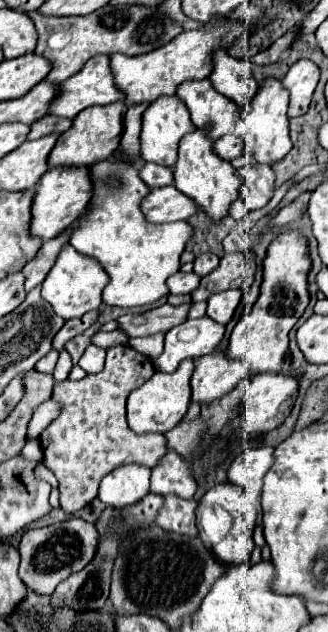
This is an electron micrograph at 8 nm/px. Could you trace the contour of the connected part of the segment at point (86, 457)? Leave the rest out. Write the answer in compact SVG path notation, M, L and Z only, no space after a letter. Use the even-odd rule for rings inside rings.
M114 345L106 353L106 367L100 373L86 375L80 381L66 379L54 383L52 399L60 405L60 415L40 435L44 465L58 479L60 507L68 515L98 497L100 481L112 469L132 461L154 467L166 453L166 439L162 435L138 435L128 427L126 419L126 397L154 375L152 359L130 345Z

